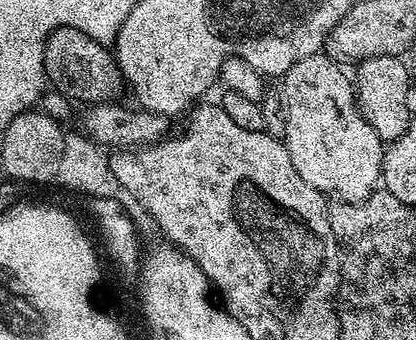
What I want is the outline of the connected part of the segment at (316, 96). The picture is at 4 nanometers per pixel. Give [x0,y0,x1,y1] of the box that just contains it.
[283,52,386,202]

